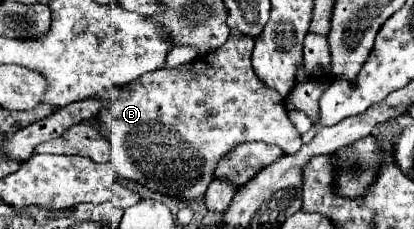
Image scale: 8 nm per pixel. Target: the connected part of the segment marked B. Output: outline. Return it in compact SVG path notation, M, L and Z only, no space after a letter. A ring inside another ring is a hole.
M231 31L223 47L199 55L191 63L157 69L125 87L111 87L95 95L97 99L113 99L113 103L99 113L99 129L109 137L111 163L117 175L151 191L193 203L205 195L217 163L241 143L263 141L279 145L283 153L297 153L303 141L285 111L285 99L255 75L251 53L253 37L243 35L241 31Z

